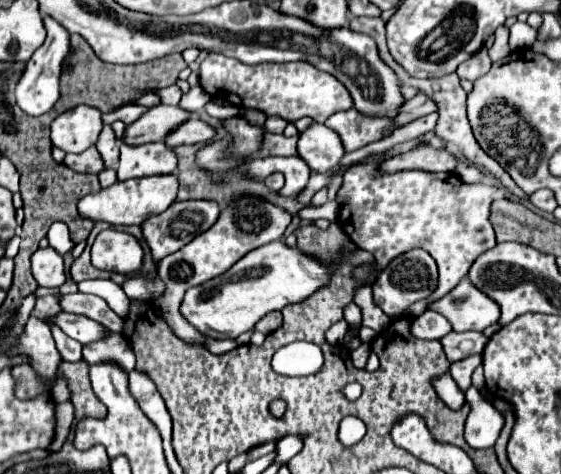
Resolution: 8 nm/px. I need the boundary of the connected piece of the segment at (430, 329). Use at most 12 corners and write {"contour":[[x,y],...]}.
{"contour":[[431,309],[415,317],[417,339],[441,339],[453,331],[443,315]]}

